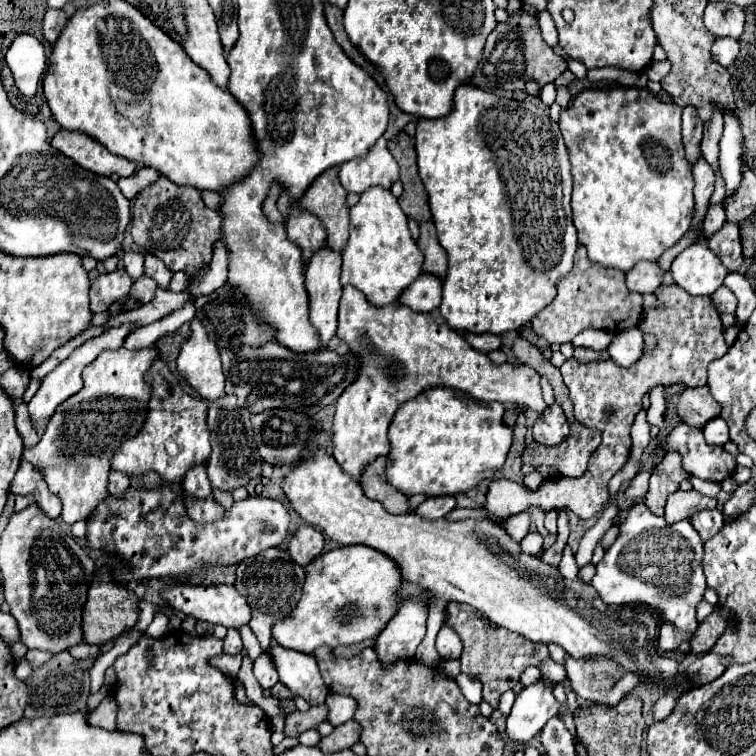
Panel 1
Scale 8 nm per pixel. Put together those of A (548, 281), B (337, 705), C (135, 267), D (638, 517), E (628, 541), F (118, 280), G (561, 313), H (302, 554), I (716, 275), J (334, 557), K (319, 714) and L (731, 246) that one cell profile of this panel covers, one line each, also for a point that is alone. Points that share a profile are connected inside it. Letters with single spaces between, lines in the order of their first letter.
A
B
C
D E
F
G
H
I
J
K
L

